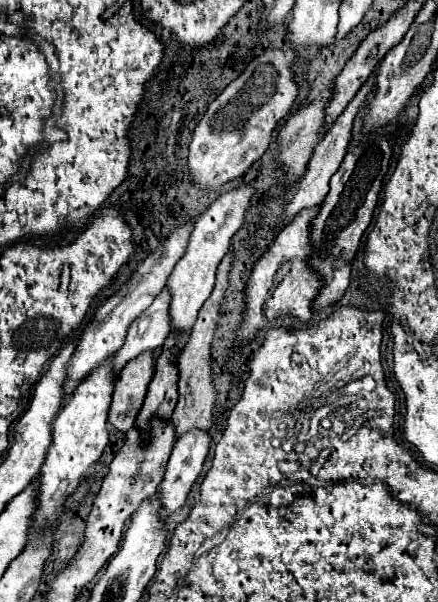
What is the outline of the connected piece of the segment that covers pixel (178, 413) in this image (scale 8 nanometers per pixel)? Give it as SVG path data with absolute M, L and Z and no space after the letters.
M228 251L226 257L222 259L222 263L218 265L218 273L216 273L216 285L214 285L214 291L212 295L206 299L206 303L202 305L202 309L198 311L198 319L192 327L192 333L190 333L190 339L188 343L184 345L182 353L180 353L180 359L178 359L178 367L180 367L180 383L178 383L178 405L172 413L172 419L176 421L178 425L178 437L194 427L200 427L200 429L208 429L212 425L212 409L214 409L214 403L216 403L216 387L212 383L212 337L214 337L214 331L218 327L218 319L220 319L220 307L224 303L224 295L230 287L230 269L232 269L232 263L234 263L234 253Z

